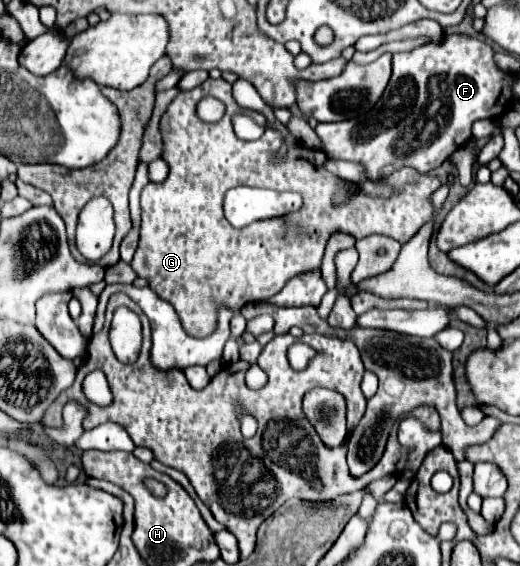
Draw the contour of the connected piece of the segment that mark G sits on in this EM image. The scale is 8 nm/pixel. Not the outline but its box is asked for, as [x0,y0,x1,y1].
[132,80,440,338]

